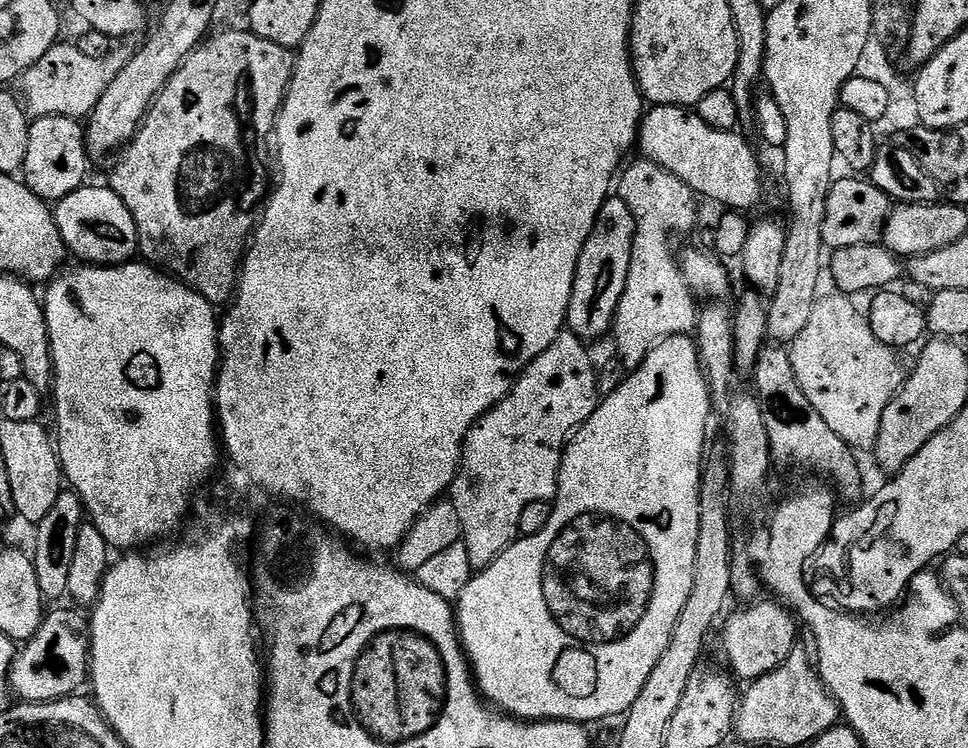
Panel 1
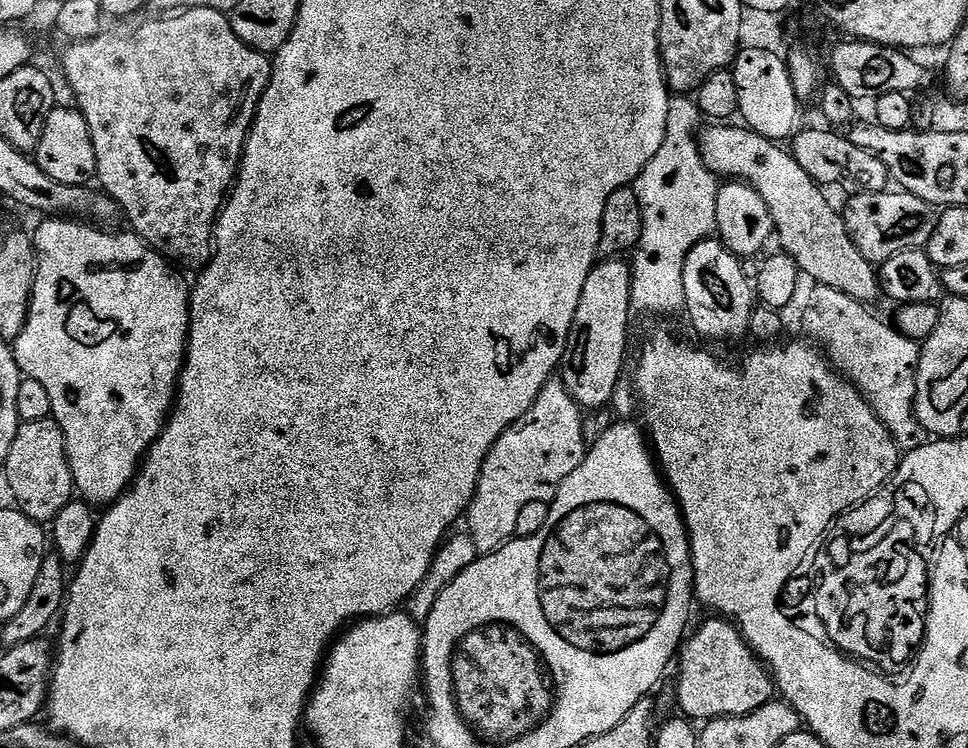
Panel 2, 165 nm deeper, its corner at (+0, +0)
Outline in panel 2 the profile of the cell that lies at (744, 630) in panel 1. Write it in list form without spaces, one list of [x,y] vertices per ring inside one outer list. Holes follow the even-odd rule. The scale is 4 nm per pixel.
[[[715,619],[706,621],[696,633],[693,631],[678,653],[680,677],[676,680],[676,700],[684,711],[681,713],[693,722],[707,722],[719,716],[745,716],[758,710],[758,706],[766,706],[774,696],[774,681],[767,667],[749,648],[739,628],[727,619]]]

